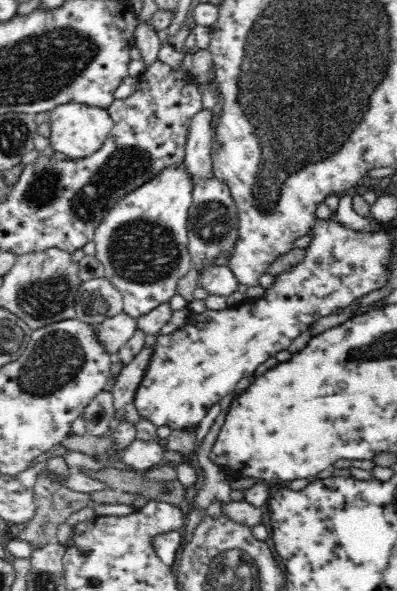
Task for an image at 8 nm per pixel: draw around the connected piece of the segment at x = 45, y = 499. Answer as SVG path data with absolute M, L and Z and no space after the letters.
M42 472L40 476L38 476L38 480L36 480L34 496L36 505L38 506L36 516L34 516L34 520L32 520L30 524L26 524L23 531L16 535L18 540L23 540L30 544L33 551L56 541L58 528L60 528L60 526L62 526L70 516L77 514L80 510L83 510L94 502L92 493L68 490L67 488L52 482L47 478L46 473L44 472Z

